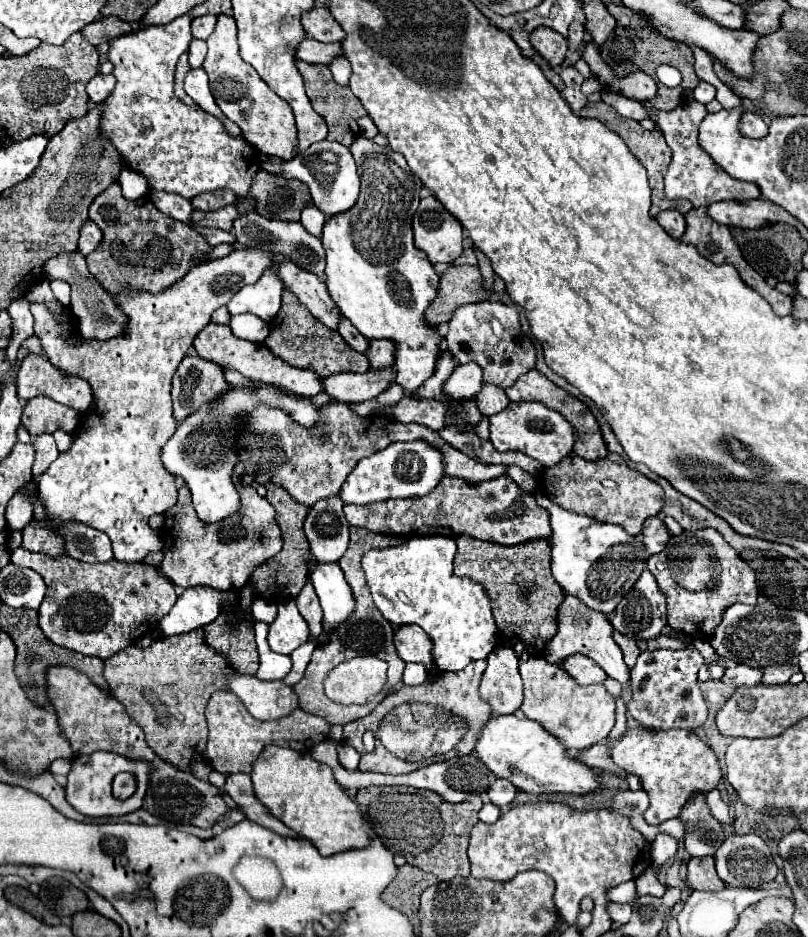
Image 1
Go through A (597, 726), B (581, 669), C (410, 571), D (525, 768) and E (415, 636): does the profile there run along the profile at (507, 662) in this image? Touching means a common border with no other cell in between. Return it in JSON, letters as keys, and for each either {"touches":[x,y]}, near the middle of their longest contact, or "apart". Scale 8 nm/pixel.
{"A":{"touches":[522,684]},"B":"apart","C":{"touches":[491,650]},"D":{"touches":[502,714]},"E":"apart"}

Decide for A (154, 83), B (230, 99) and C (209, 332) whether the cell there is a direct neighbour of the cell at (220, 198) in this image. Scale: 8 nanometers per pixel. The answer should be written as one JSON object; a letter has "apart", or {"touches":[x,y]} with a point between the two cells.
{"A":{"touches":[215,190]},"B":"apart","C":"apart"}

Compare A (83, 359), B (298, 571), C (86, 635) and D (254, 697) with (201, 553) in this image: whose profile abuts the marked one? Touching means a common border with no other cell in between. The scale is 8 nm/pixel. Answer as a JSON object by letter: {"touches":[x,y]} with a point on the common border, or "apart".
{"A":{"touches":[173,504]},"B":{"touches":[280,534]},"C":{"touches":[168,578]},"D":"apart"}

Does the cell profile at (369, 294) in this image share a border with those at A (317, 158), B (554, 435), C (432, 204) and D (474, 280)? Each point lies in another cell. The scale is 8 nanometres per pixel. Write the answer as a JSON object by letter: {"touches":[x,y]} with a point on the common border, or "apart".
{"A":{"touches":[359,186]},"B":"apart","C":{"touches":[412,236]},"D":{"touches":[429,304]}}

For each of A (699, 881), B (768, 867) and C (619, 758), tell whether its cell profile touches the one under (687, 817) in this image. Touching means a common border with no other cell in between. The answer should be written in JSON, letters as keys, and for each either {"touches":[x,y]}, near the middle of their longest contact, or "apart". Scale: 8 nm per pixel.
{"A":{"touches":[703,856]},"B":{"touches":[718,847]},"C":{"touches":[688,799]}}

